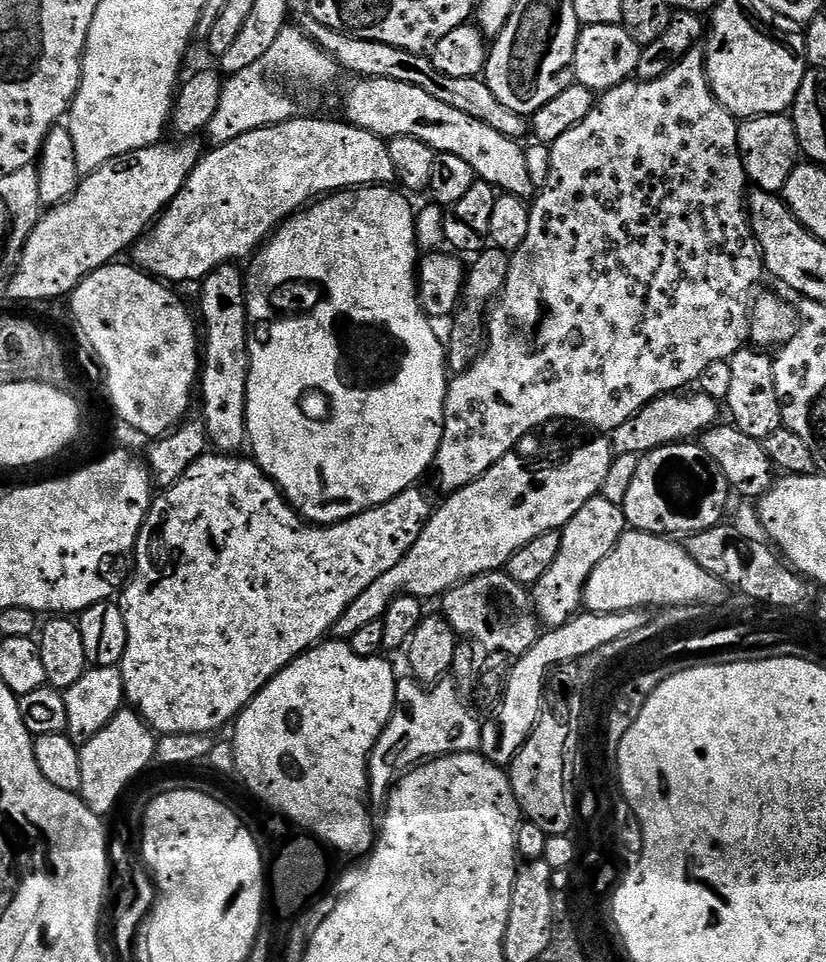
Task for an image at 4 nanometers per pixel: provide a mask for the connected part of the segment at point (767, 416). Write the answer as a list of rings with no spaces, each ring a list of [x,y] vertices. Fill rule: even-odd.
[[[745,346],[736,351],[726,364],[726,369],[728,368],[727,415],[728,412],[732,415],[731,423],[738,430],[742,430],[742,434],[761,442],[782,426],[778,390],[774,386],[772,362],[773,357],[767,351]]]

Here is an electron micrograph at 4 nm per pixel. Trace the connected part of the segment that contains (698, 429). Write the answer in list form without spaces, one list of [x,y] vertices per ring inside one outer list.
[[[665,394],[656,400],[651,400],[644,409],[630,422],[622,422],[614,433],[614,448],[619,454],[634,454],[643,456],[645,452],[653,452],[667,444],[678,444],[699,437],[710,428],[717,427],[716,420],[722,416],[722,408],[708,396],[684,396],[688,394]]]

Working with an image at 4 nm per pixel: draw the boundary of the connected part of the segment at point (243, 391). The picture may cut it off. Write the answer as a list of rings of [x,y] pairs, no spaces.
[[[235,263],[218,266],[202,281],[200,316],[202,334],[208,338],[202,348],[202,379],[198,388],[204,391],[202,419],[208,427],[211,447],[220,454],[236,454],[248,439],[246,394],[248,393],[248,289],[246,276]]]

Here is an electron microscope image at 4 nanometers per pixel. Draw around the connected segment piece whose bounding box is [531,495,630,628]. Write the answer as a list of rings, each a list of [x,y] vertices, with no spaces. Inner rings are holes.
[[[595,496],[560,532],[560,549],[558,558],[554,558],[554,566],[546,572],[531,589],[532,598],[536,606],[536,614],[541,625],[557,628],[581,611],[584,602],[584,587],[594,574],[598,562],[606,558],[614,550],[614,546],[629,531],[630,525],[624,517],[624,509],[614,502],[606,502],[604,496]]]

